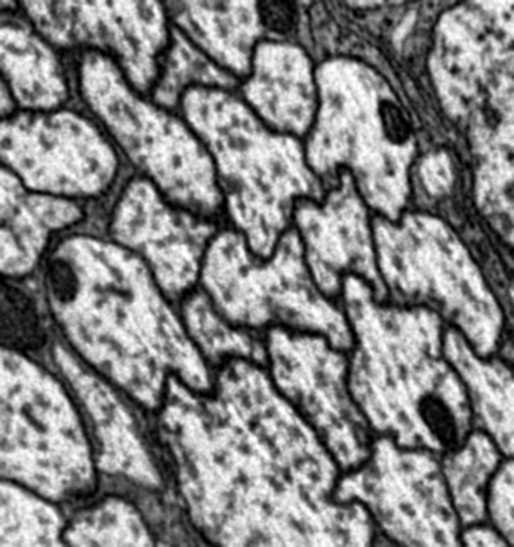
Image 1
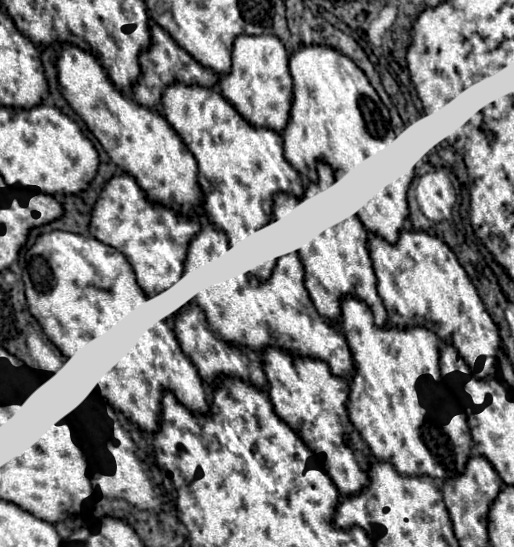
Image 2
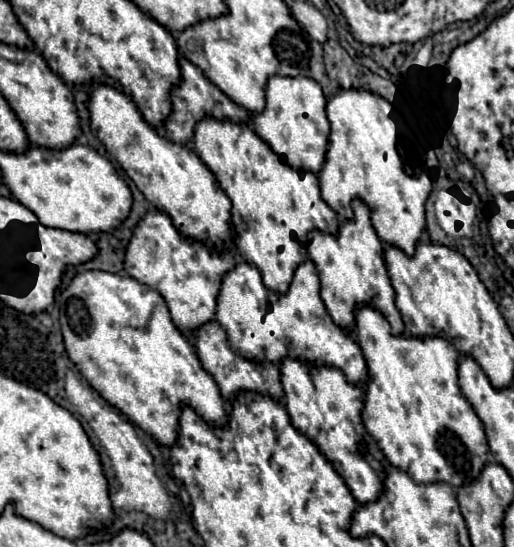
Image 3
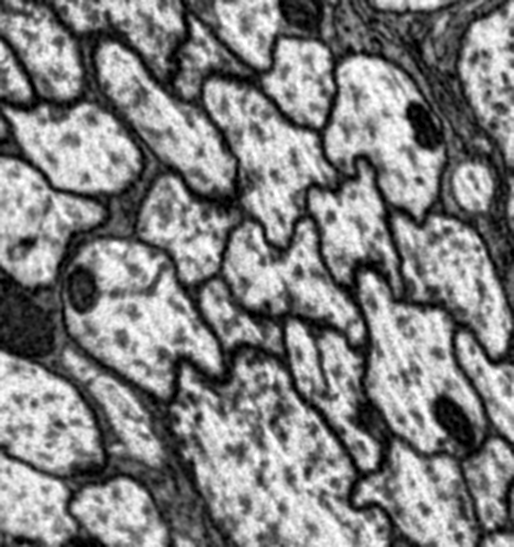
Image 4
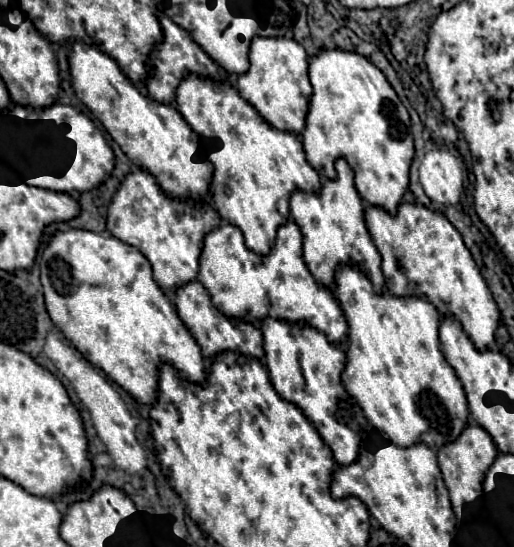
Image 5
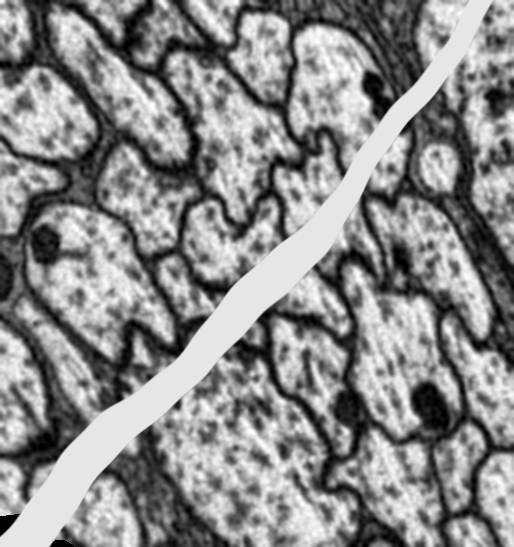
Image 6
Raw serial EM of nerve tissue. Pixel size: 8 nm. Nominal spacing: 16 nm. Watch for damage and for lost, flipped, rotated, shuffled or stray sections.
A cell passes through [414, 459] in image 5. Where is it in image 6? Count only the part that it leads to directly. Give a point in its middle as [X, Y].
[395, 481]

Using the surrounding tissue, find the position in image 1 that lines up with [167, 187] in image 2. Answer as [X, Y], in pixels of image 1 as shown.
[185, 188]

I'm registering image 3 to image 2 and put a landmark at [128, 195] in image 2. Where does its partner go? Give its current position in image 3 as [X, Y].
[162, 234]

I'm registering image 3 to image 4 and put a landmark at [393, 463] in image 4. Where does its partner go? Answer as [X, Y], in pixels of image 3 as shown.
[390, 491]

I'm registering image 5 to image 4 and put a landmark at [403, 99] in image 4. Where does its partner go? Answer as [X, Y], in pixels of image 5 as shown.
[375, 95]

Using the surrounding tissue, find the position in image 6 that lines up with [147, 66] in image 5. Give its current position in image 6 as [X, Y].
[132, 34]

